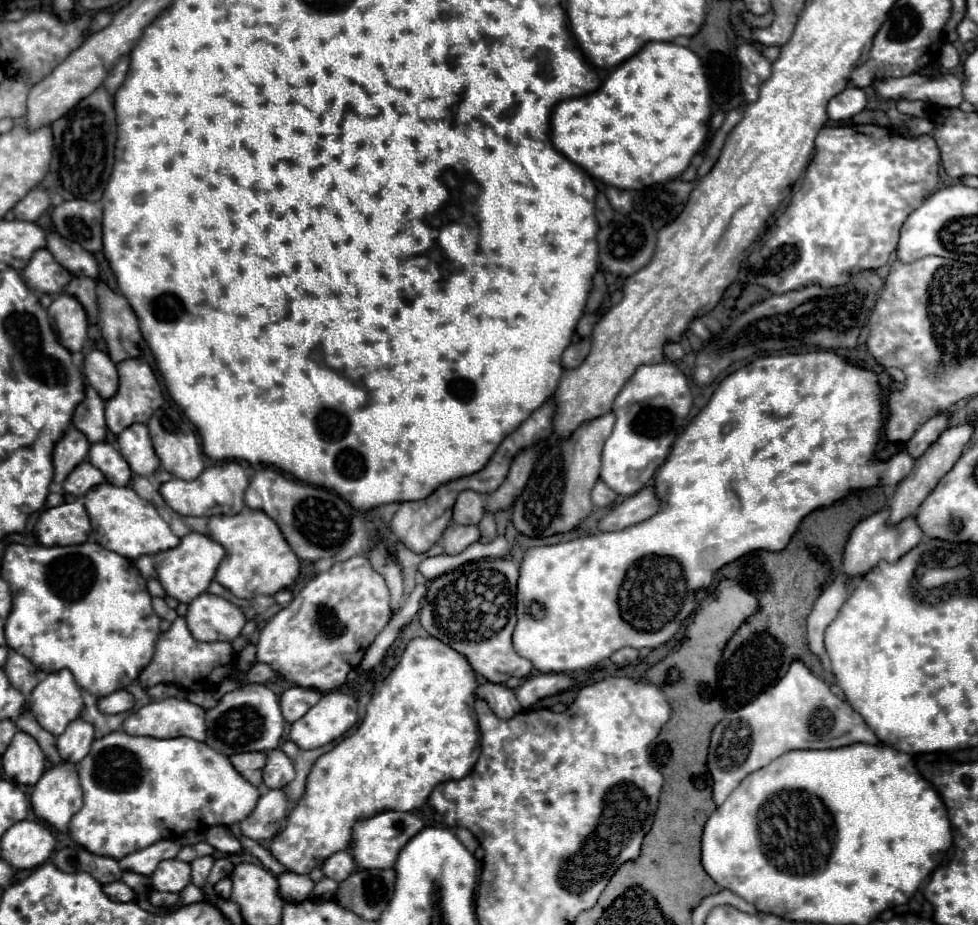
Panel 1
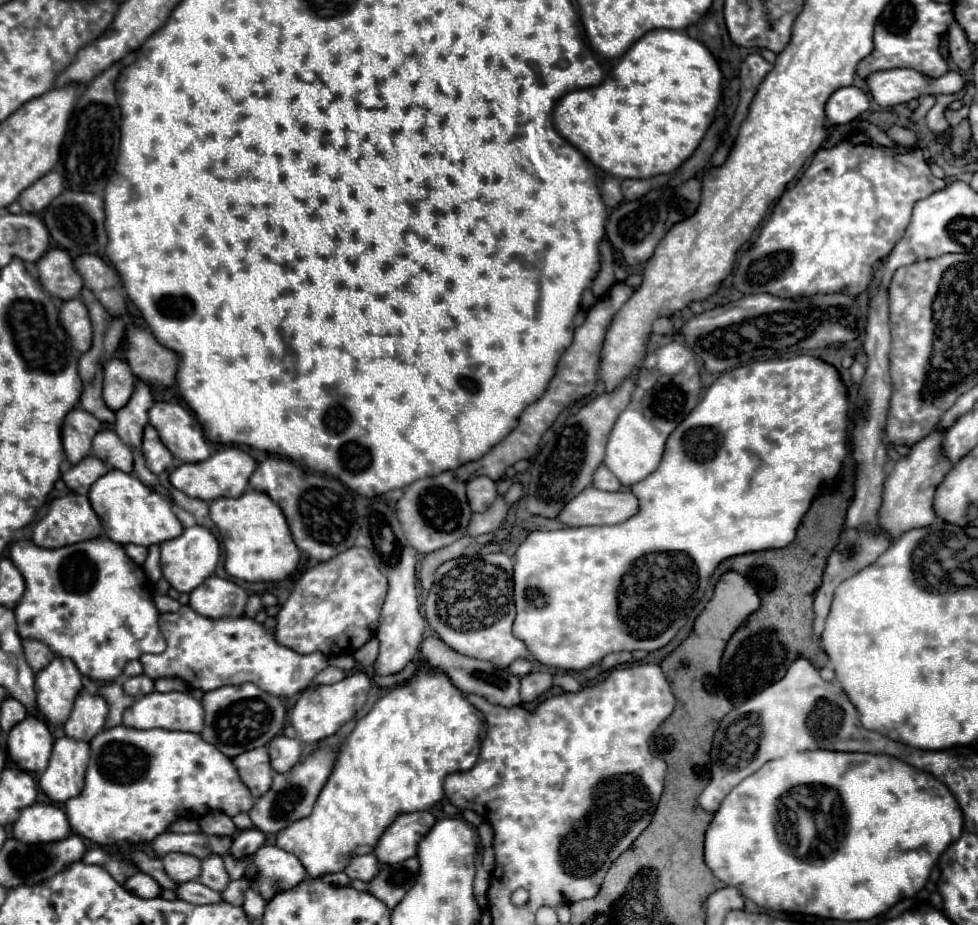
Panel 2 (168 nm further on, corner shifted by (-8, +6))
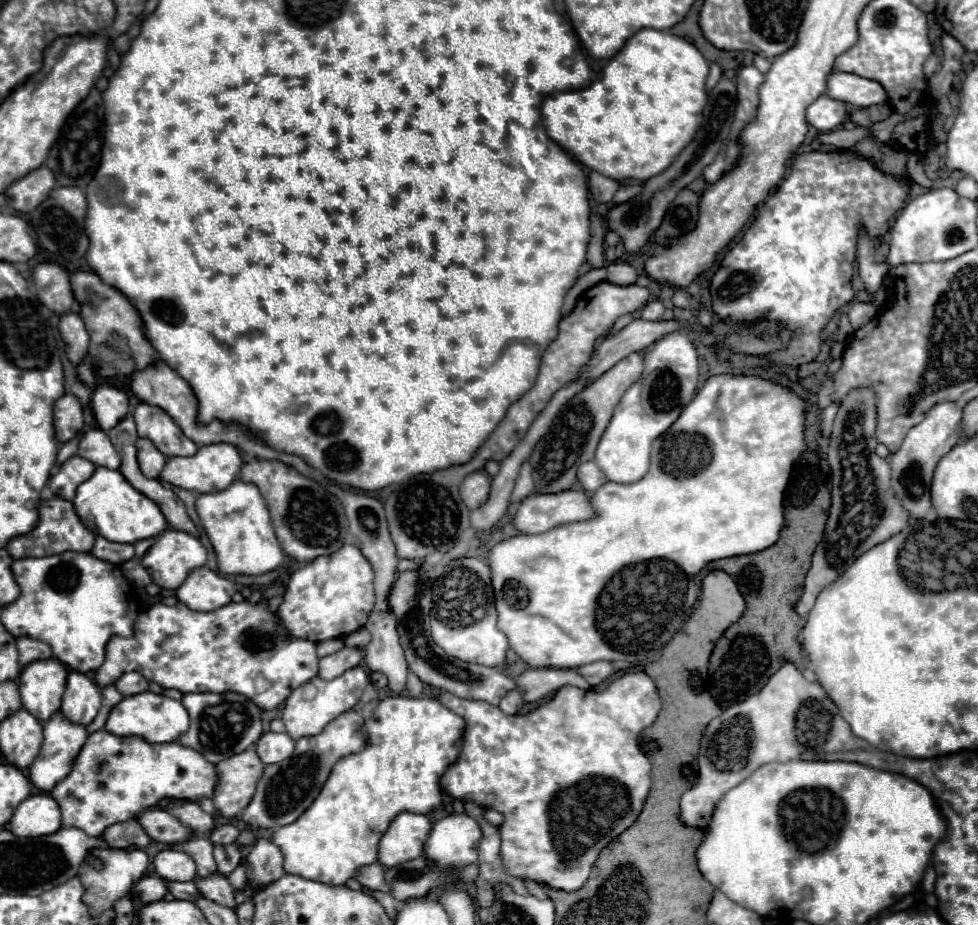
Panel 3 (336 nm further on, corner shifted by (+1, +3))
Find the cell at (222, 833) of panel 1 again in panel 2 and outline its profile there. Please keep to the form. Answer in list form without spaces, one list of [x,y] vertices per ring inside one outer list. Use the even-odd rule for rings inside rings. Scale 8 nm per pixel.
[[[209,811],[203,817],[199,817],[199,829],[205,835],[233,835],[235,825],[229,815],[221,811]]]

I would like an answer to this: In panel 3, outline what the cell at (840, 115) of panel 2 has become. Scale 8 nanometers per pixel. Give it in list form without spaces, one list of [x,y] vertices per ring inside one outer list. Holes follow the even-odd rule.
[[[820,96],[816,98],[808,110],[806,110],[806,118],[810,122],[810,126],[822,130],[822,132],[830,132],[836,126],[844,124],[848,120],[848,106],[840,100],[834,100],[830,96]]]

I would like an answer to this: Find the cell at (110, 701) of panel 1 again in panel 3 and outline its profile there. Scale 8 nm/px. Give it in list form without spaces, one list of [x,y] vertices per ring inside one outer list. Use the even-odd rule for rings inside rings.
[[[128,672],[128,674],[122,674],[114,686],[118,688],[120,694],[124,696],[134,696],[134,694],[140,694],[140,692],[146,692],[148,690],[148,680],[138,674],[138,672]]]

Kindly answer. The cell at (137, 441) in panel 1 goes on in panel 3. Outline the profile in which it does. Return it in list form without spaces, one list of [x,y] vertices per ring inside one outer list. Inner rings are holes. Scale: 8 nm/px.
[[[140,438],[136,448],[138,448],[138,464],[142,474],[146,478],[158,478],[166,464],[166,456],[148,438]]]

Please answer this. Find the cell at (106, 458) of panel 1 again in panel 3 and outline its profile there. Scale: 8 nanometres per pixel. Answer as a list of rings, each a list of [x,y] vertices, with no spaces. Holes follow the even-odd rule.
[[[92,428],[82,436],[78,444],[78,456],[90,460],[94,466],[106,466],[110,470],[118,470],[122,464],[120,454],[112,446],[108,434],[100,428]]]

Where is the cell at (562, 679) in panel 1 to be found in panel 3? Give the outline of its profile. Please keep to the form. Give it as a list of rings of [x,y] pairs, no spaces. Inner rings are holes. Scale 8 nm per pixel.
[[[520,688],[510,690],[510,694],[506,694],[500,702],[500,710],[506,714],[516,714],[522,706],[524,706],[524,694]]]

